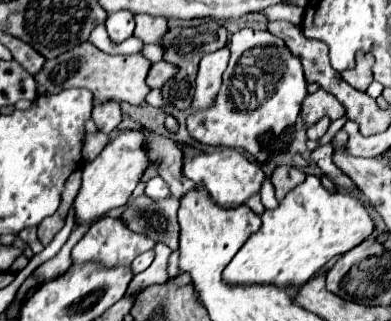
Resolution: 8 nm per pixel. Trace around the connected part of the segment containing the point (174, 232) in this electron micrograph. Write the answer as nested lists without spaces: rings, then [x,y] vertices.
[[[168,197],[162,201],[152,201],[152,199],[130,199],[126,203],[126,211],[120,213],[120,219],[124,225],[134,231],[142,233],[154,243],[166,243],[172,251],[178,249],[178,199]]]

